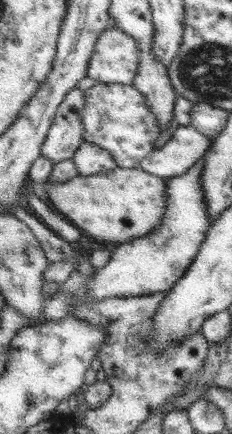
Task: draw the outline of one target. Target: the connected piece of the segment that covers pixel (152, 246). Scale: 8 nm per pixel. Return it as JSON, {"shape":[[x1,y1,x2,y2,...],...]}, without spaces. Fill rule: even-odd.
{"shape":[[203,156,196,166,186,172,186,175,167,180,168,196,165,204,167,209,162,226,144,237,117,244,107,265,95,269,95,274,85,288,89,301,168,293,176,286,199,254,200,247,207,239,212,226,207,197,203,189,205,164]]}

